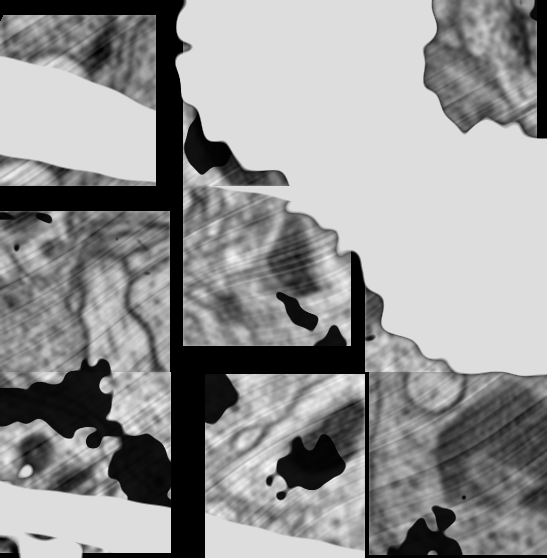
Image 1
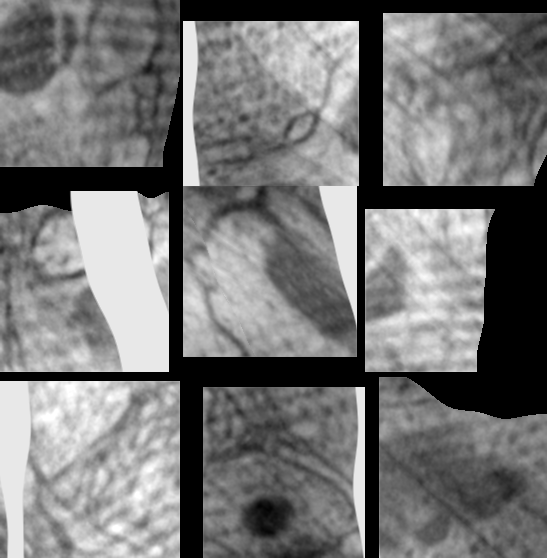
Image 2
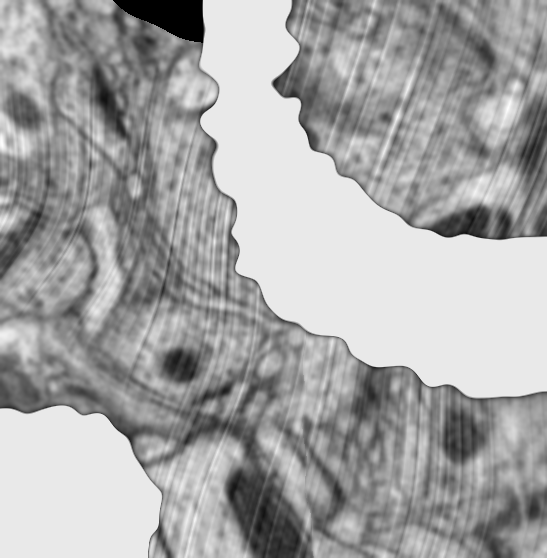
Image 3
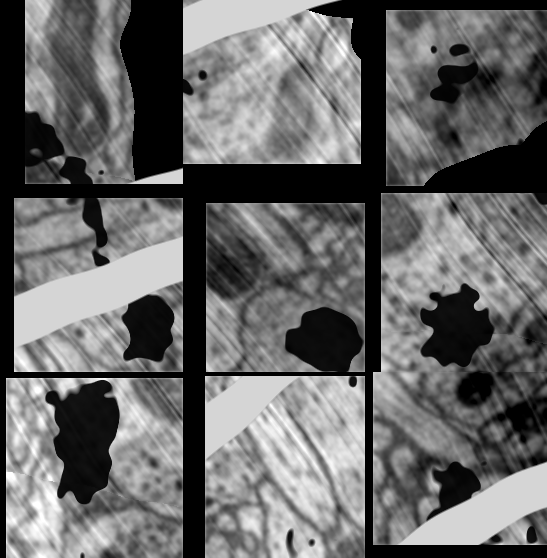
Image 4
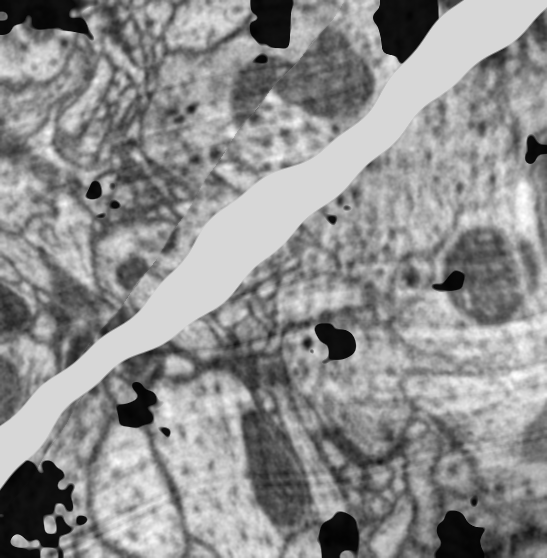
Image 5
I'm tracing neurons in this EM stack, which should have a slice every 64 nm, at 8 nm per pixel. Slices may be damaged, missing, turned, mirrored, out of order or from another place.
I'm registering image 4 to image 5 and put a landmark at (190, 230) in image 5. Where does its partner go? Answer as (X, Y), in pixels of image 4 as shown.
(497, 388)

